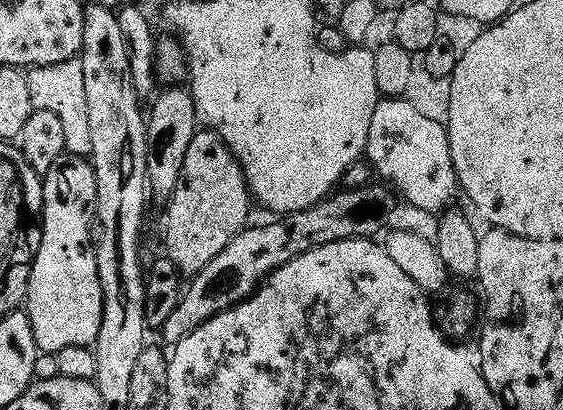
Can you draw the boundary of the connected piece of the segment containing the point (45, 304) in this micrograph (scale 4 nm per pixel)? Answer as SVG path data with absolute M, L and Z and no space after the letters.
M62 156L56 166L48 170L42 182L42 245L34 260L24 305L24 311L32 322L32 334L38 343L39 353L57 354L70 346L90 348L98 341L104 314L104 298L94 237L97 214L94 165L84 156Z

